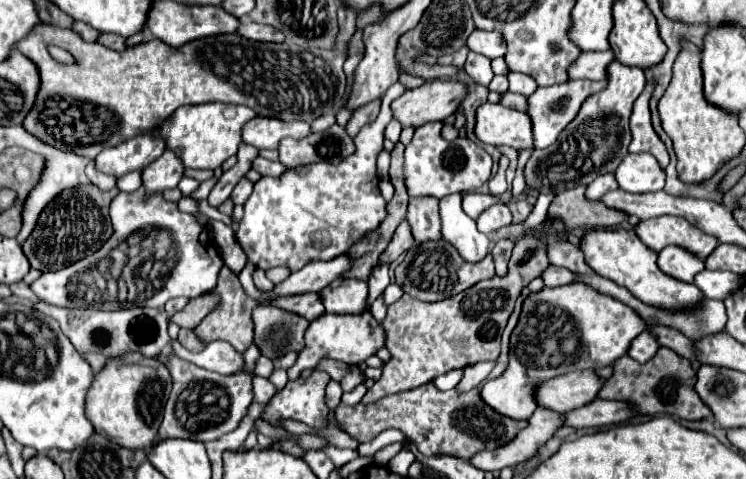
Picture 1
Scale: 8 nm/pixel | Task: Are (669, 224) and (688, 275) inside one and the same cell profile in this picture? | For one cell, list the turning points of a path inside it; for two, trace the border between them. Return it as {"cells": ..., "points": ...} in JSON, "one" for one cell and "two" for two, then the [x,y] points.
{"cells":"two","points":[[658,252],[662,251],[664,247],[668,247],[668,245],[677,245],[689,251],[692,255],[705,260]]}

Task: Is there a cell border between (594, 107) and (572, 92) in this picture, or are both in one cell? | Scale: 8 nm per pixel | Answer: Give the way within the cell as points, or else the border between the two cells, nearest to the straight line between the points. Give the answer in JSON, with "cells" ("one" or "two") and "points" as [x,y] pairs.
{"cells":"two","points":[[535,148],[545,149],[553,145],[556,139],[559,139],[560,133],[579,115],[584,101],[606,89],[608,86],[607,80]]}

